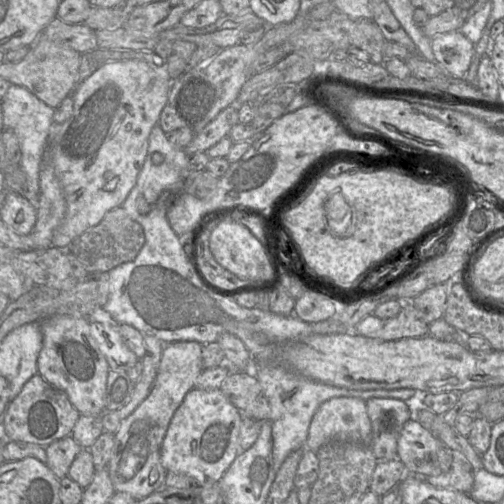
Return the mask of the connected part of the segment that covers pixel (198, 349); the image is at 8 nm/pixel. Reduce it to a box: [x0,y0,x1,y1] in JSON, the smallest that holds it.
[107,341,203,499]

